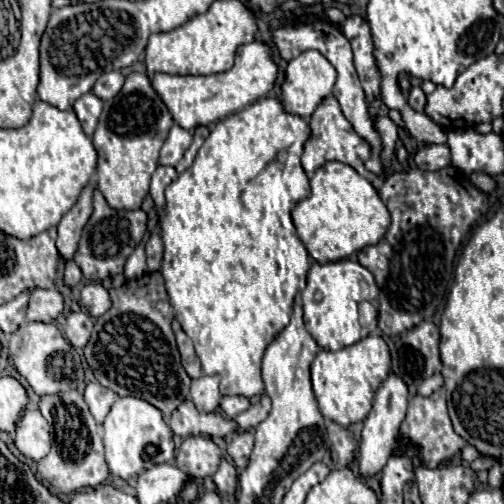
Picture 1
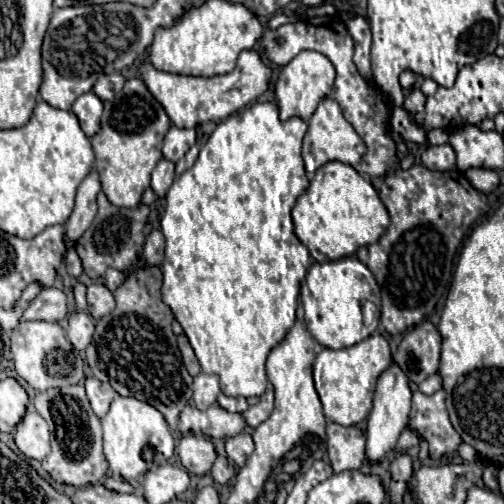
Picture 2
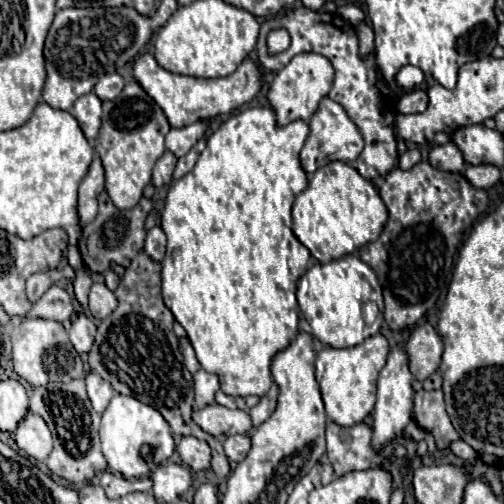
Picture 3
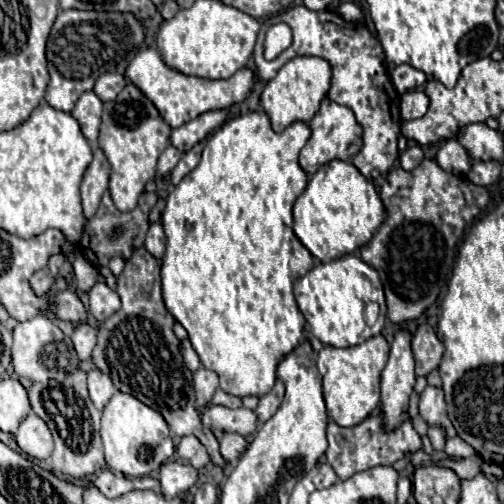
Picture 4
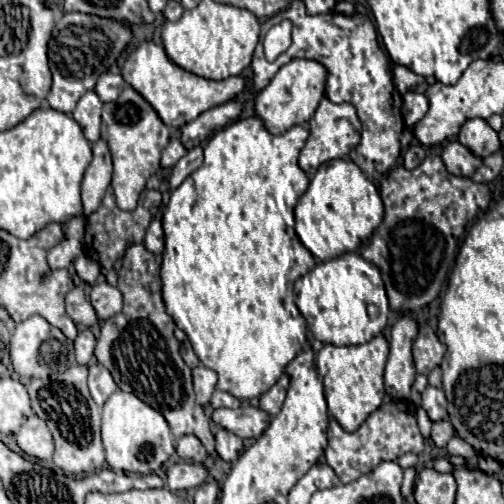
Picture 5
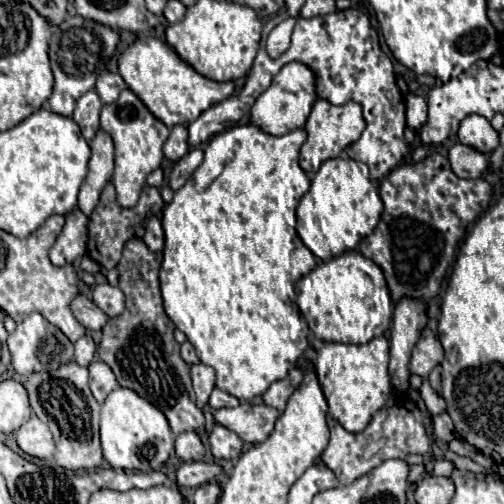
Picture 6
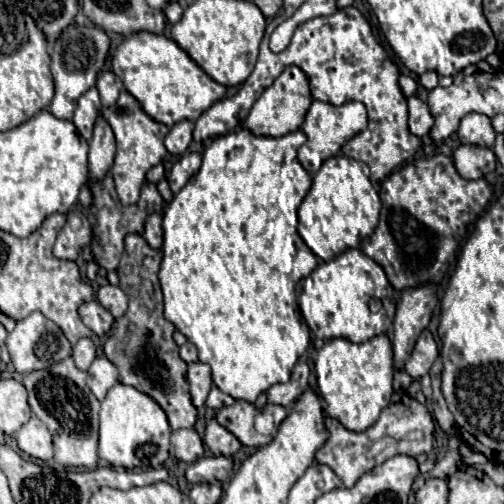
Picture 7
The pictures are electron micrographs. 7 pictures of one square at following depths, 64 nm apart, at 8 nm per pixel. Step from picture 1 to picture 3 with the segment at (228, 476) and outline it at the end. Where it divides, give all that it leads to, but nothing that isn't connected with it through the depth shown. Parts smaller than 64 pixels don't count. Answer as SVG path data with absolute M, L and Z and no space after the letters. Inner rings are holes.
M140 252L126 268L114 294L118 298L118 308L108 318L100 320L96 340L88 352L88 364L92 372L108 380L116 392L138 398L140 402L156 408L170 424L174 434L192 434L200 440L206 440L212 448L214 474L220 480L228 478L230 462L222 450L222 444L214 436L208 436L196 428L190 418L194 402L192 374L184 370L178 338L172 332L174 316L160 296L160 262L154 262L144 252Z

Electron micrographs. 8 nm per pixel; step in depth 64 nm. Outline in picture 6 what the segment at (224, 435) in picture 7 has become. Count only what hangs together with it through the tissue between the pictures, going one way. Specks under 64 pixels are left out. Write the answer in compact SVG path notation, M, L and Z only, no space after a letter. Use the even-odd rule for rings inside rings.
M214 426L214 430L210 432L210 450L214 454L216 460L236 460L242 454L244 442L228 428L224 426Z

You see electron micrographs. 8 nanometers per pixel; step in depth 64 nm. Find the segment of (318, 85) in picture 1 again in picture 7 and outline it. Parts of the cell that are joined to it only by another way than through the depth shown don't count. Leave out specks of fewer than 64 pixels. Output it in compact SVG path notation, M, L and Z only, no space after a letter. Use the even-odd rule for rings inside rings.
M288 66L270 88L264 90L264 94L254 102L244 128L252 128L258 136L284 136L288 132L300 130L304 116L312 104L310 96L310 86L308 86L308 76L298 68L298 66Z

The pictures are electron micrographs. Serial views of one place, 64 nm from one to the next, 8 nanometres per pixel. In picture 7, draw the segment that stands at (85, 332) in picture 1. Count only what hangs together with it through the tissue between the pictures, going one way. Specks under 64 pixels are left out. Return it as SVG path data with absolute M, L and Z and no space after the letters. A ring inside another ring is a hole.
M80 338L78 344L74 346L72 358L74 358L74 362L76 362L76 366L80 370L88 370L90 364L92 364L92 360L96 358L96 346L94 346L94 342L90 338Z

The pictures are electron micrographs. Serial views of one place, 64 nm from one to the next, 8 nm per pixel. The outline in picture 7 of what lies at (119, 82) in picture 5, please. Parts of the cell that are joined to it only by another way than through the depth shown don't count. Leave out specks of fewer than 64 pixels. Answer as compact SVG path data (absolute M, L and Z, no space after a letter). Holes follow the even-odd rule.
M102 72L102 74L98 76L96 88L98 88L98 92L100 92L102 106L112 106L112 104L118 100L118 94L120 94L120 90L124 88L124 84L122 84L122 80L120 80L114 72Z

